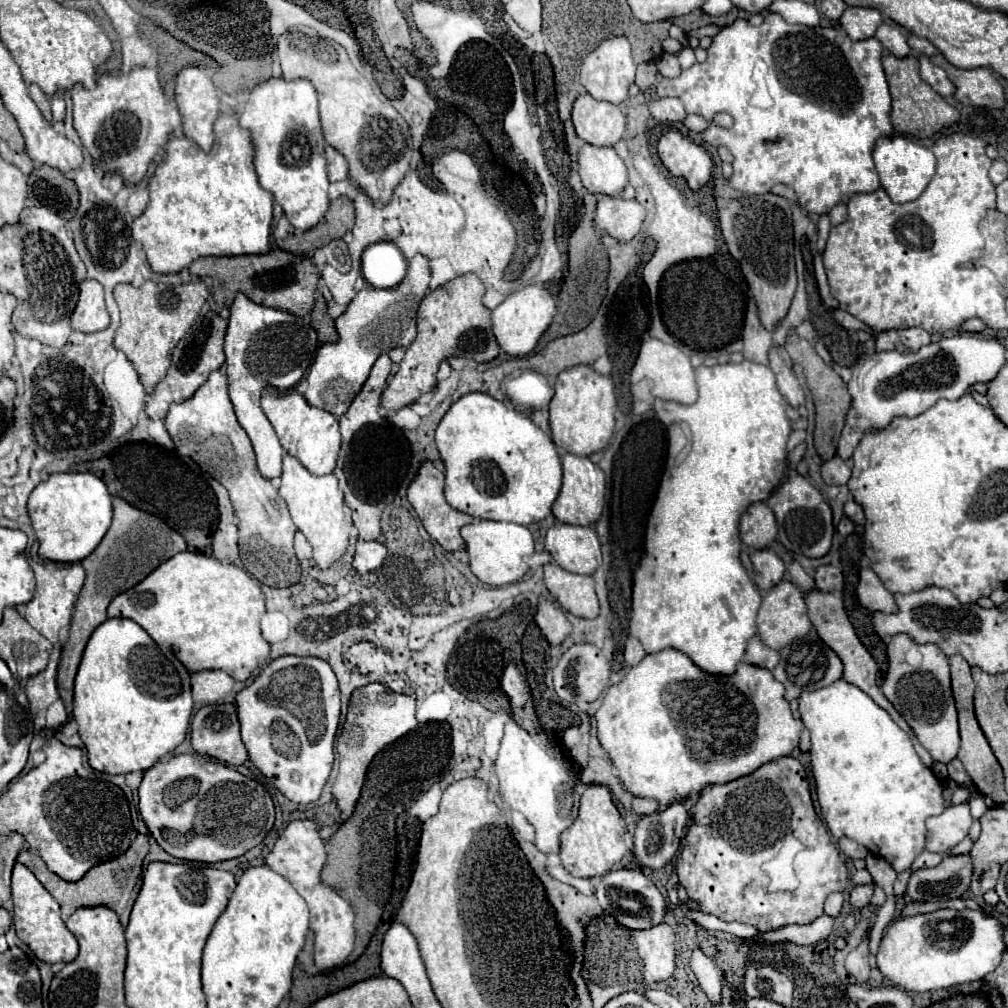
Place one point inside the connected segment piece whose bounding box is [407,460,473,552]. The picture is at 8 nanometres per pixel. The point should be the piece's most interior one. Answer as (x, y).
(425, 493)

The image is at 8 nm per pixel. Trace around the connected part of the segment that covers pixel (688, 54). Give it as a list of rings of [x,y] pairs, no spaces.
[[[691,46],[683,48],[683,50],[677,54],[677,58],[679,58],[679,64],[681,64],[681,68],[683,68],[683,70],[691,68],[691,66],[697,62],[697,60],[695,60],[695,52],[693,52],[693,48],[691,48]]]

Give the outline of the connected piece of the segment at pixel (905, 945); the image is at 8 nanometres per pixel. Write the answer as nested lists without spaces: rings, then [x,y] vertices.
[[[941,908],[927,914],[905,916],[891,922],[879,942],[877,966],[893,984],[927,992],[985,978],[1005,952],[1005,922],[985,910]]]

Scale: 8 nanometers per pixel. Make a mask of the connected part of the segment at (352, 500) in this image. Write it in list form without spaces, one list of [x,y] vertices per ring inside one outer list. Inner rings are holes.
[[[345,478],[345,484],[347,484],[347,494],[345,494],[345,500],[347,504],[351,504],[351,510],[353,510],[353,522],[355,522],[355,528],[359,530],[359,536],[363,540],[377,540],[379,534],[381,534],[381,526],[379,526],[379,520],[381,520],[381,512],[387,504],[369,504],[369,502],[363,502],[359,500],[347,478]]]

